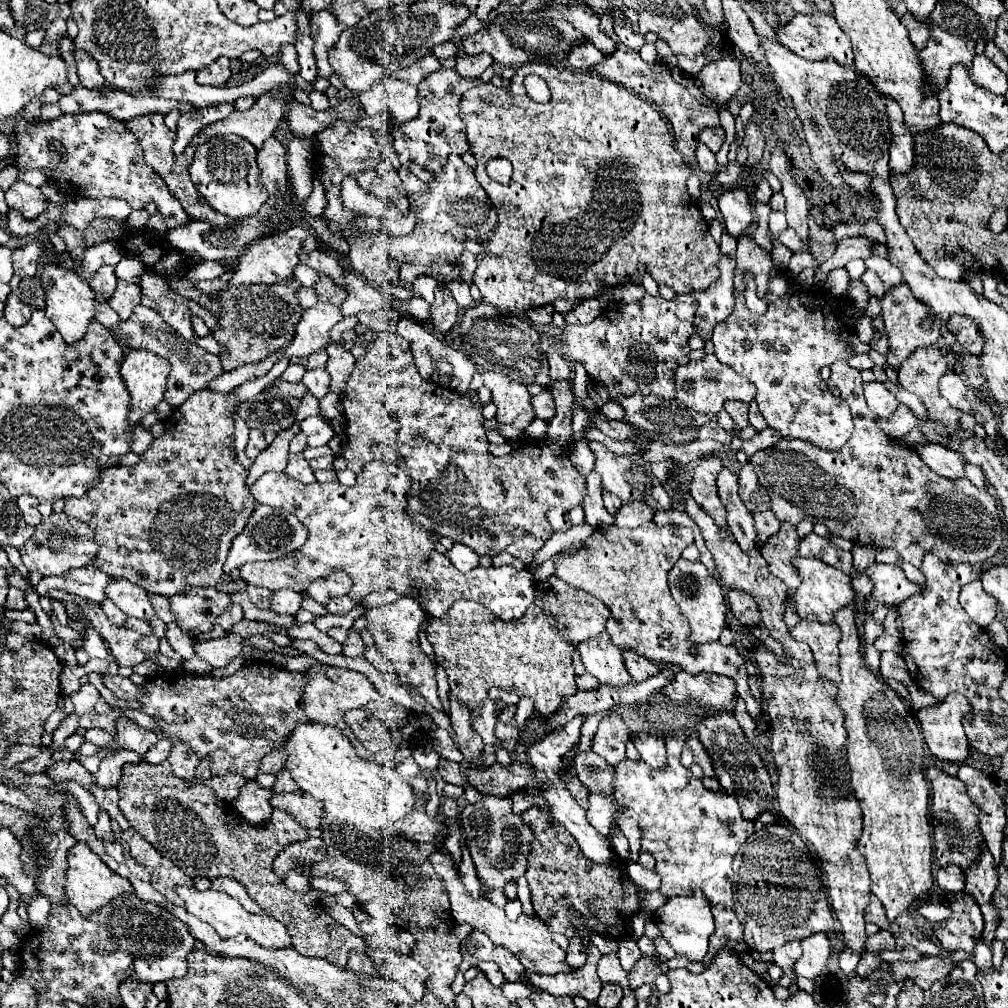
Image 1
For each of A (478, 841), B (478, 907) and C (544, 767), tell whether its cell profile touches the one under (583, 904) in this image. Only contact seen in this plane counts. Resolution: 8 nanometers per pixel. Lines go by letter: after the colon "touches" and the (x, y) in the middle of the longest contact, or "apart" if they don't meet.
A: touches (530, 843)
B: touches (544, 922)
C: touches (576, 842)

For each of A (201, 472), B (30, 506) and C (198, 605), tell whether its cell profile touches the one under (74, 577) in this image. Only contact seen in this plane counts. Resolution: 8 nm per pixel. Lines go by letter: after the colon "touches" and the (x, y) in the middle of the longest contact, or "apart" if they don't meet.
A: touches (101, 570)
B: apart
C: apart

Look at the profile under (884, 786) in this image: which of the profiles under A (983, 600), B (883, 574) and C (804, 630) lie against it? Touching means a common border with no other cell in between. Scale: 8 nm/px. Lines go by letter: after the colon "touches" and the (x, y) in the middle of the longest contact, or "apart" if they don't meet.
A: apart
B: touches (871, 581)
C: touches (839, 649)

